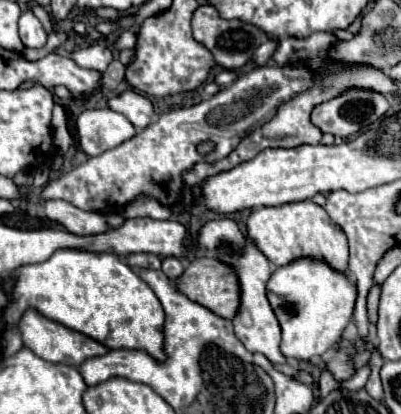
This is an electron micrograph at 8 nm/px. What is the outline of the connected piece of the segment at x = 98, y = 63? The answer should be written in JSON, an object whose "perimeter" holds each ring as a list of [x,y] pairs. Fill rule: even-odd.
{"perimeter":[[[96,43],[90,45],[86,49],[78,49],[72,51],[70,57],[84,69],[94,69],[94,71],[106,71],[106,67],[110,65],[110,61],[114,59],[112,51],[104,45],[104,43]]]}

